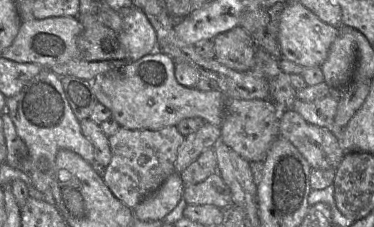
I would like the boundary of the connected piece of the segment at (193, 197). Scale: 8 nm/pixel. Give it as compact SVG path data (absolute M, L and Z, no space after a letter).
M218 173L200 183L185 186L183 200L190 205L214 205L223 211L232 206L230 190Z

